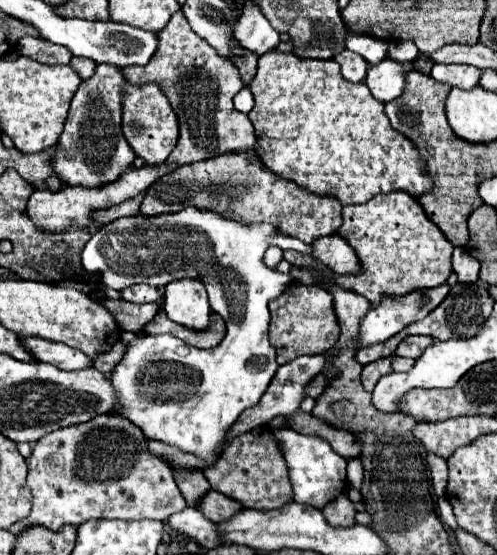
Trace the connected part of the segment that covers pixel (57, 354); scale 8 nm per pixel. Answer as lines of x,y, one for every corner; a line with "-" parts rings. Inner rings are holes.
23,337
25,347
35,355
37,361
51,363
65,371
79,371
93,367
93,359
87,357
83,351
67,347
63,343
51,343
39,337

